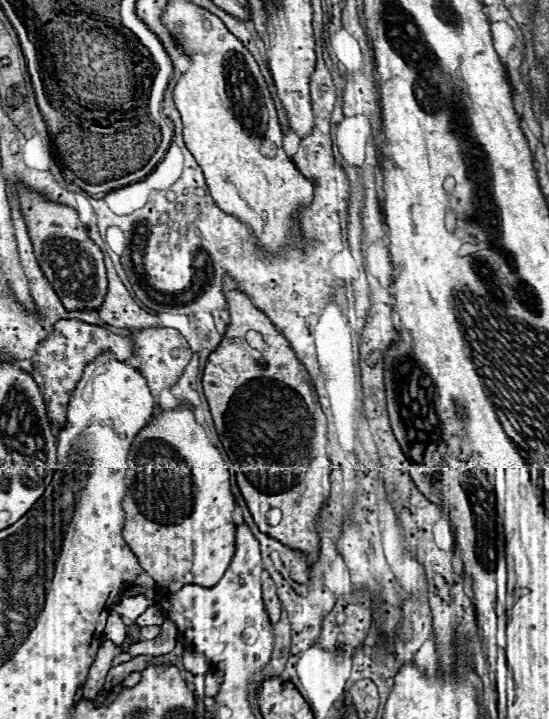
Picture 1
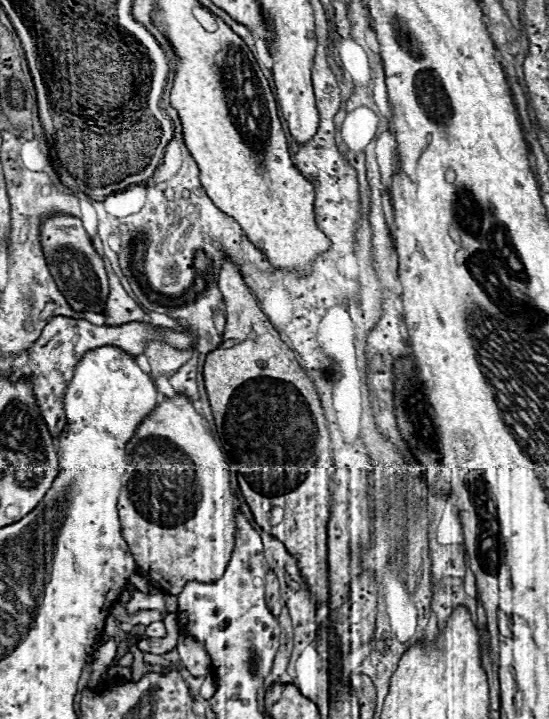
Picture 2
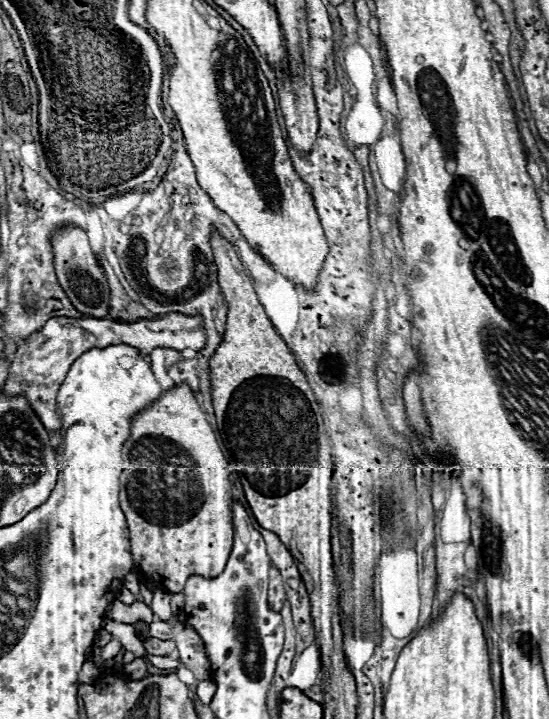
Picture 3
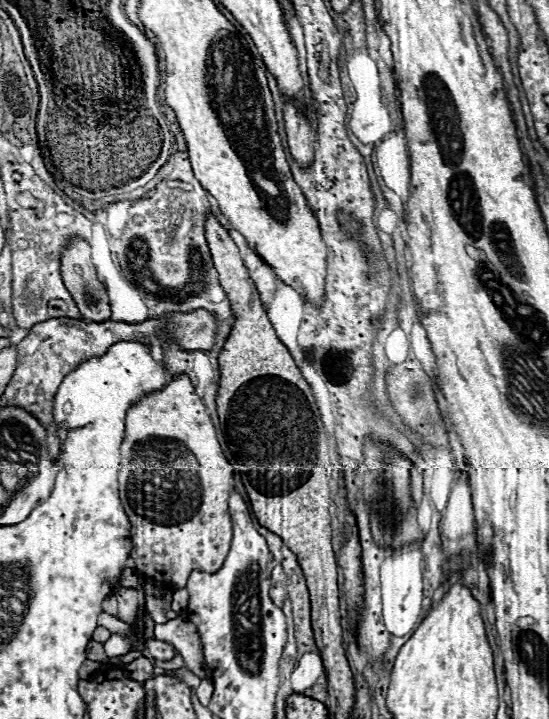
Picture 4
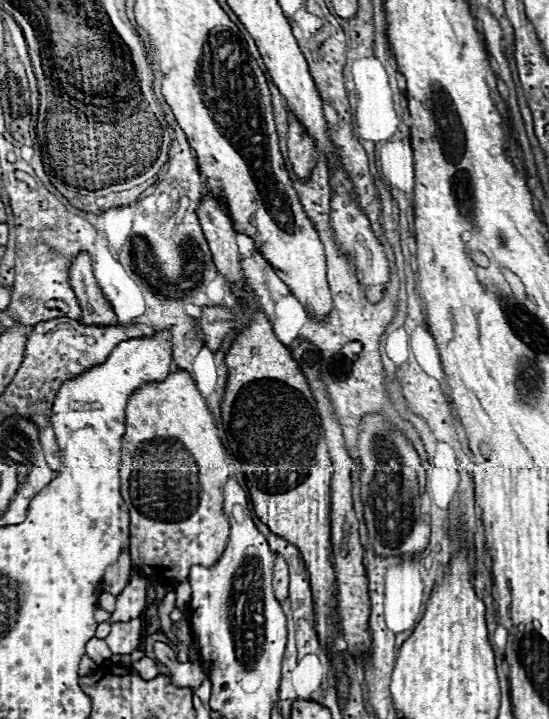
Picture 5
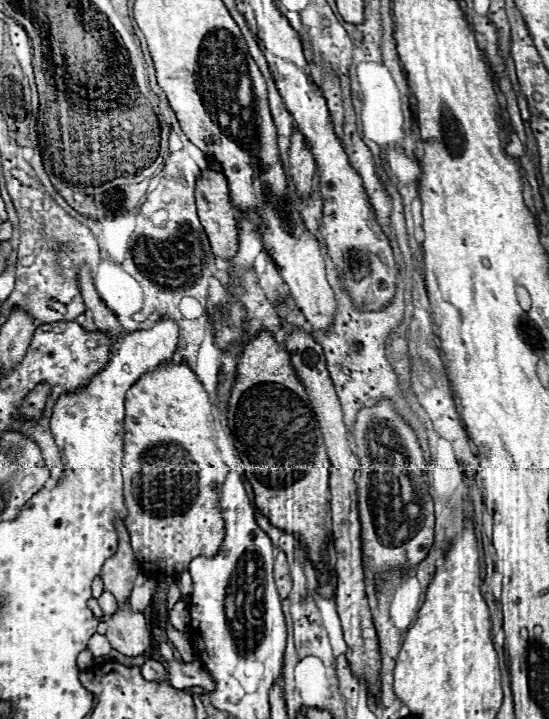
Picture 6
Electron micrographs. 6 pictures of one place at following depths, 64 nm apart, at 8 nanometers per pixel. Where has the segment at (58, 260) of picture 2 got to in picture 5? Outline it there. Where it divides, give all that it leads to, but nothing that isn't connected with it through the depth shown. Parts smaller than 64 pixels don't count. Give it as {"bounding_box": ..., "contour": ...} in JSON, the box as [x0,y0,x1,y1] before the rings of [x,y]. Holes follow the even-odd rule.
{"bounding_box":[68,252,118,326],"contour":[[[80,252],[68,268],[68,280],[72,290],[76,292],[76,298],[82,308],[82,322],[88,326],[110,326],[118,324],[118,318],[114,316],[108,300],[104,298],[100,286],[96,284],[94,272],[92,272],[92,260],[88,252]]]}

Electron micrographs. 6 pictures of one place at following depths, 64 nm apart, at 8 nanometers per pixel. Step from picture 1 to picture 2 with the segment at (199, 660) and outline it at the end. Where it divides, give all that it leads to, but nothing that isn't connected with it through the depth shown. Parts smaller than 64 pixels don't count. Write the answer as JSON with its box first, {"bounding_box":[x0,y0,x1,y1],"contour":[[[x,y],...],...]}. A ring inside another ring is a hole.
{"bounding_box":[177,633,212,676],"contour":[[[180,633],[177,651],[184,668],[186,668],[192,676],[208,676],[208,674],[212,672],[210,656],[204,652],[204,648],[202,648],[196,640],[190,638],[188,634]]]}

